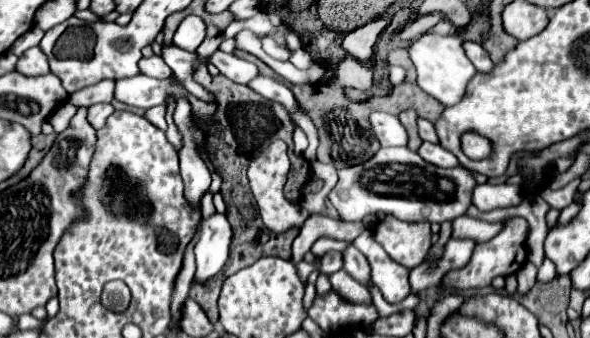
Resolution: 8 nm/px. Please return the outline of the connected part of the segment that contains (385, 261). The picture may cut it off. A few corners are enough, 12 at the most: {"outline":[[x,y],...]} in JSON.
{"outline":[[365,229],[355,247],[389,303],[409,293],[409,269],[393,261]]}

